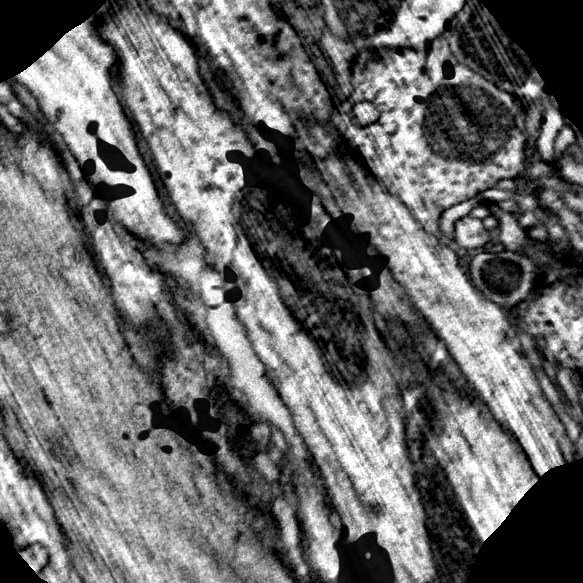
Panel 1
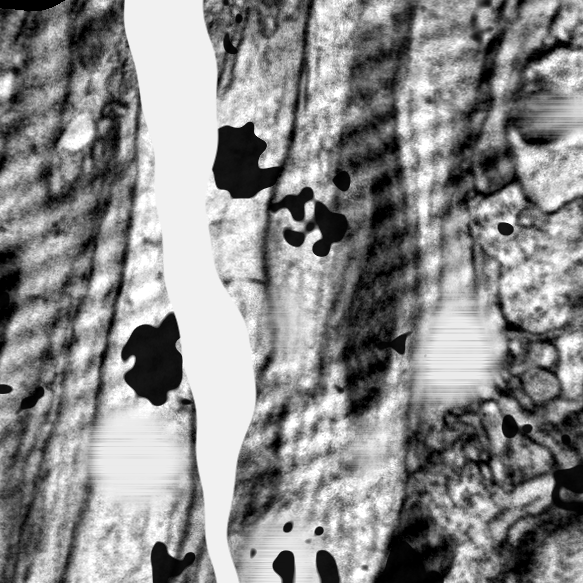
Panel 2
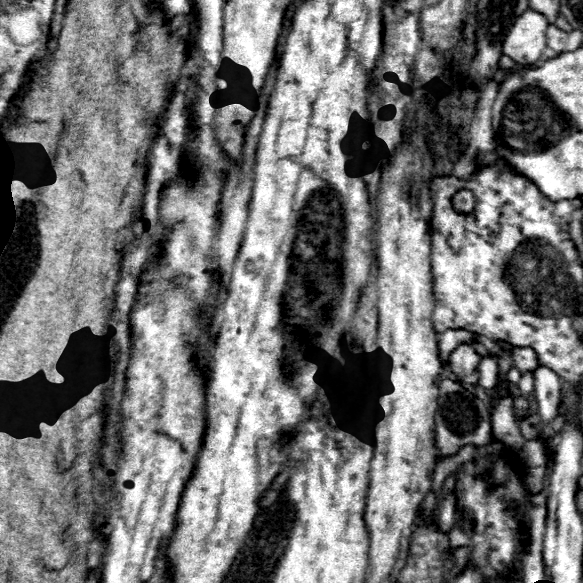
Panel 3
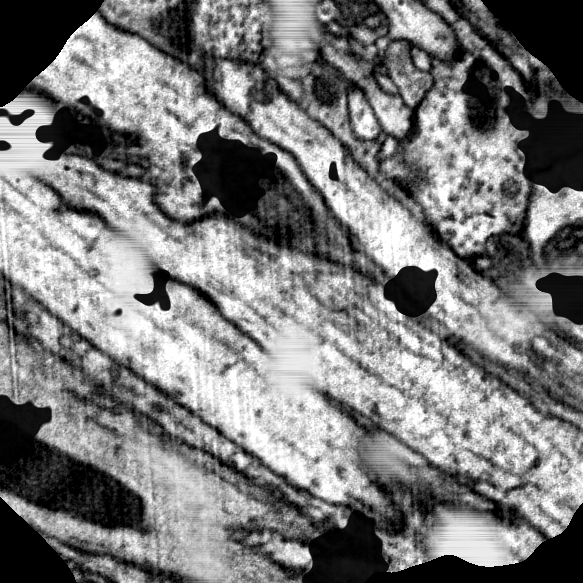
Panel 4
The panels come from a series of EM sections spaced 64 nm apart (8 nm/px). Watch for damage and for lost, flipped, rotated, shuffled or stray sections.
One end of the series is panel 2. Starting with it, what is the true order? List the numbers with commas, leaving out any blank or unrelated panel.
2, 4, 3, 1

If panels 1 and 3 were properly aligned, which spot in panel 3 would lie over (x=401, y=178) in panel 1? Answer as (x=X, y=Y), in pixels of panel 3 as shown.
(x=448, y=277)

